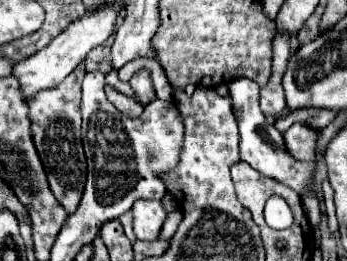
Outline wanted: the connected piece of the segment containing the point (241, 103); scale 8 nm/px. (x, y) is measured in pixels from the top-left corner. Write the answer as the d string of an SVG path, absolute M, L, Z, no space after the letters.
M237 78L229 84L229 92L233 98L233 112L235 112L239 134L241 134L241 142L239 142L241 160L247 162L251 168L255 168L259 174L273 180L281 180L281 184L287 184L299 196L305 196L313 184L315 162L301 162L289 156L283 134L275 130L271 124L267 124L263 112L259 110L259 86L255 82L247 78Z

